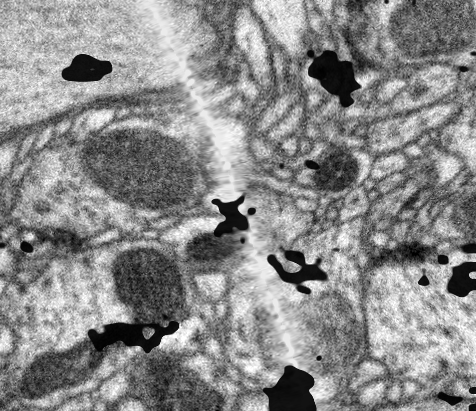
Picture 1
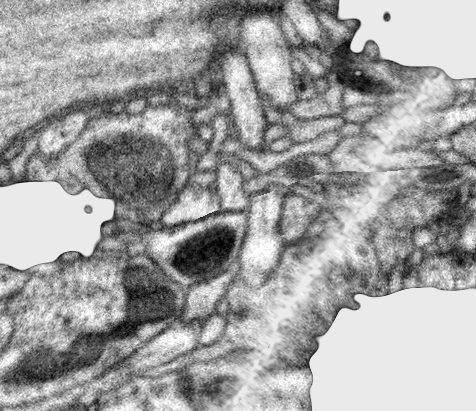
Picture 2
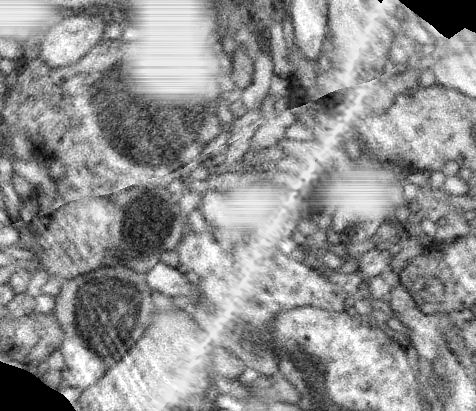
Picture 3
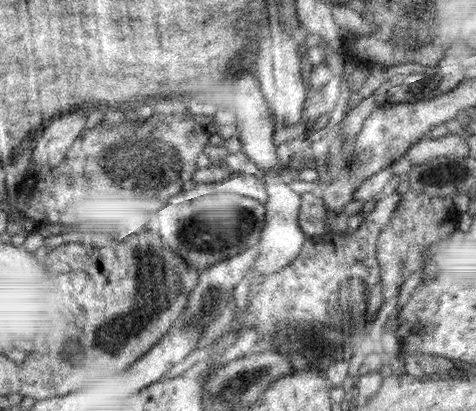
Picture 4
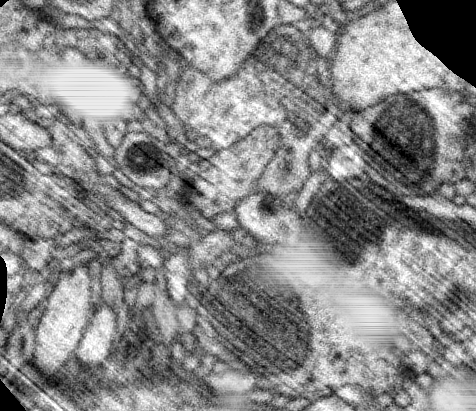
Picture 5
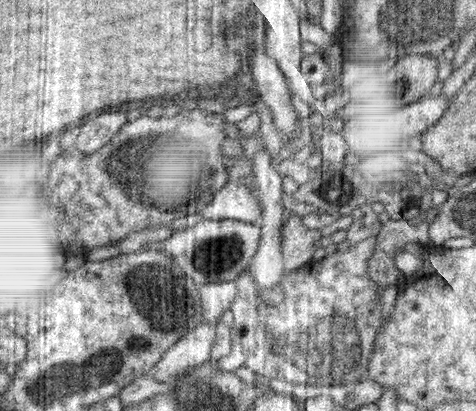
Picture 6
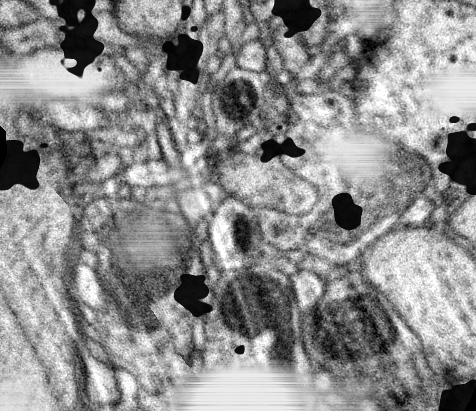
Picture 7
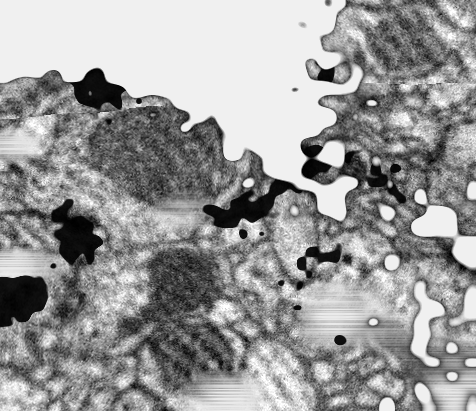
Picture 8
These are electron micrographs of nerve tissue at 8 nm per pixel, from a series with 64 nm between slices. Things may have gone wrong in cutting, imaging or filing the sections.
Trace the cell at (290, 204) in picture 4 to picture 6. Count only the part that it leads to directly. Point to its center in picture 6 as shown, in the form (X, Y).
(270, 268)

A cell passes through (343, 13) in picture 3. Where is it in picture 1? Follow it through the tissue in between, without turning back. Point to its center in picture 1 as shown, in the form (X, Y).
(279, 1)

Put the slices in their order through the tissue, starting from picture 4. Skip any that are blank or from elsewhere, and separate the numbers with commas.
4, 2, 6, 1, 7, 5, 8, 3

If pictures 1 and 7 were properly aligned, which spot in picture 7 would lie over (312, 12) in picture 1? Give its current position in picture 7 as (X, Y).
(108, 50)

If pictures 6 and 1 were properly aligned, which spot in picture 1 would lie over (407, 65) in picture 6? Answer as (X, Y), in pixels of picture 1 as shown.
(425, 72)

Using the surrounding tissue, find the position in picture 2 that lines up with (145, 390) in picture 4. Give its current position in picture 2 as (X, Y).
(128, 387)

